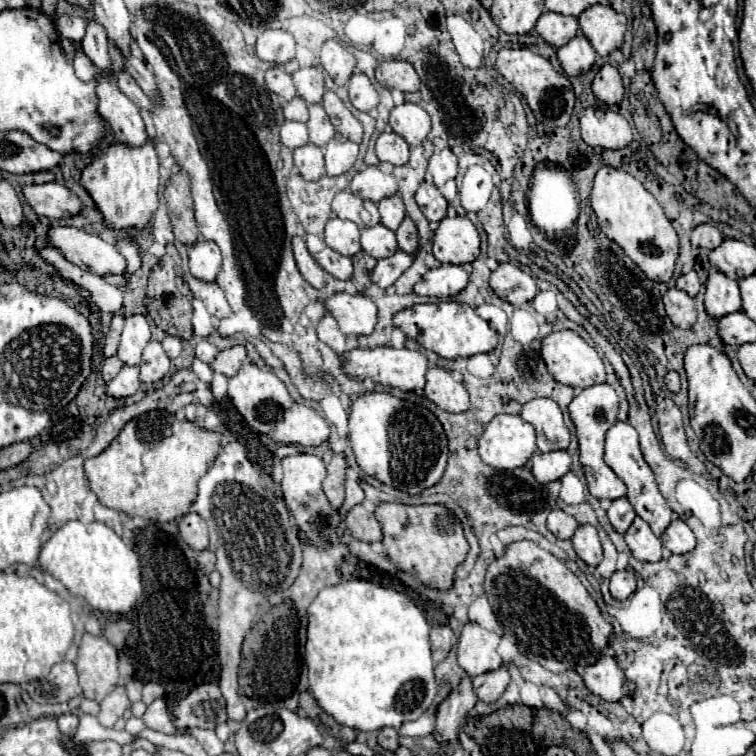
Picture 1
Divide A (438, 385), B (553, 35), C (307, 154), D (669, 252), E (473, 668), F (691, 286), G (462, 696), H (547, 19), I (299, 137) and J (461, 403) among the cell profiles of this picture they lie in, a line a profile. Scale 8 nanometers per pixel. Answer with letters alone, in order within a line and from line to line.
A J
B H
C
D
E
F
G
I

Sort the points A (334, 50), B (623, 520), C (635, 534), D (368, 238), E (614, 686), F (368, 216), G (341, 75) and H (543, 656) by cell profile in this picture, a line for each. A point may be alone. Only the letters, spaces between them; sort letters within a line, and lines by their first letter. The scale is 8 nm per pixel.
A G
B
C
D
E
F
H

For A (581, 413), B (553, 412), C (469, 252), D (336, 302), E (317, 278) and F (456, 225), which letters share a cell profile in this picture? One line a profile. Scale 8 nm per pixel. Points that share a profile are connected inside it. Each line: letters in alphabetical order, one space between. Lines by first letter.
A
B
C F
D
E

